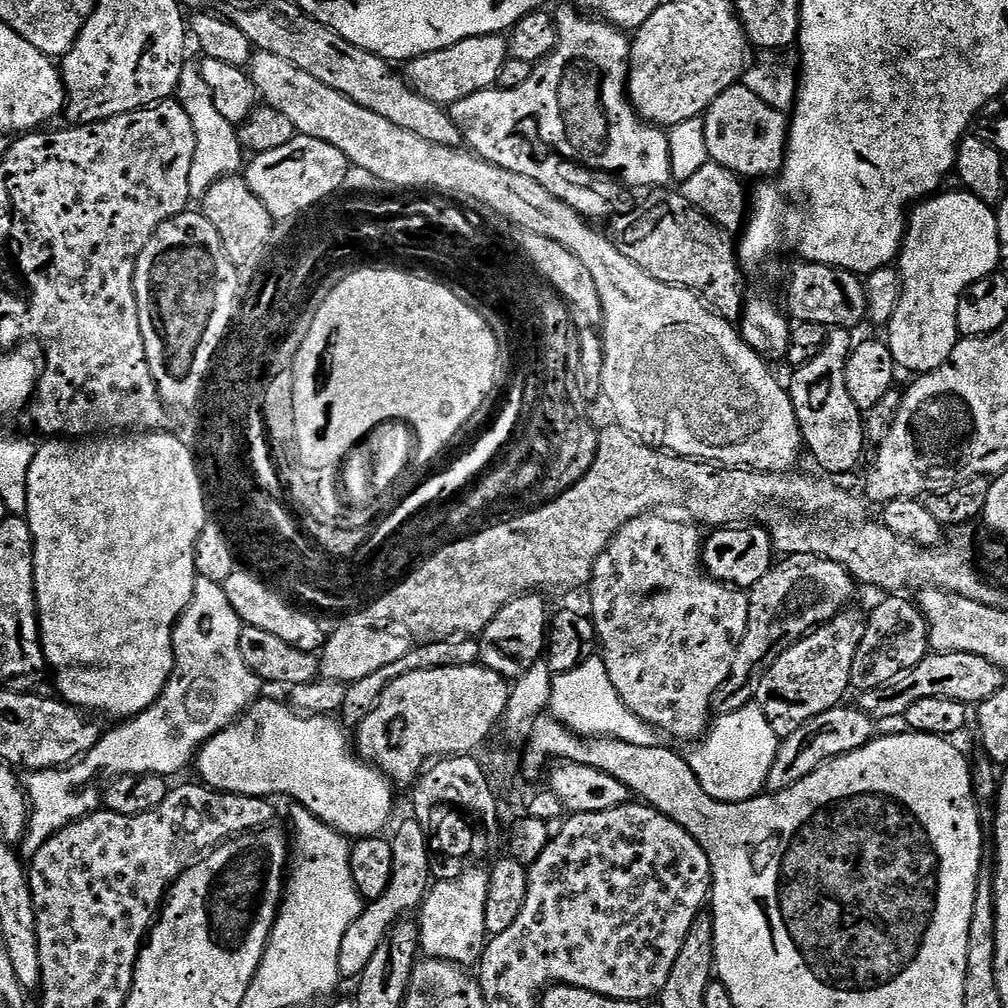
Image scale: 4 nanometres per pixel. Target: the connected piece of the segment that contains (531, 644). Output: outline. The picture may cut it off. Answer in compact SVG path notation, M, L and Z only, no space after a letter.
M529 594L514 598L479 633L480 658L479 663L485 668L494 670L505 678L518 678L526 674L535 664L541 663L546 652L546 641L550 631L550 611L544 605L540 594Z

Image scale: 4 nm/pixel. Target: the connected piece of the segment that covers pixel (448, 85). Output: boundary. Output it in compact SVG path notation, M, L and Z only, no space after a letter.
M503 35L466 38L466 42L446 46L446 50L407 61L406 78L431 101L450 106L470 94L493 87L498 78L498 70L502 70L508 58L508 41Z

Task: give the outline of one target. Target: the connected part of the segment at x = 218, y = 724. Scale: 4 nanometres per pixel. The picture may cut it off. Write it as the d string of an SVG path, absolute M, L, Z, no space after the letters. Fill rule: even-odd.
M197 579L192 601L172 632L176 669L160 697L145 712L123 721L113 732L105 731L94 750L81 756L75 764L67 768L32 770L23 777L30 809L28 830L22 841L25 857L34 855L58 830L92 812L101 811L102 786L117 776L158 774L175 777L175 772L195 761L198 749L207 740L235 724L261 699L262 681L246 664L239 649L241 629L238 614L224 593L224 585Z

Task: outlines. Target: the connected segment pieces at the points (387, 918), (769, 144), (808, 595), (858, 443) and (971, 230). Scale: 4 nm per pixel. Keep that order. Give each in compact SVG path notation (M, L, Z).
M416 818L404 820L400 825L398 824L395 825L396 833L391 833L390 836L394 850L394 874L390 886L386 894L382 894L365 907L359 918L350 926L350 930L346 930L346 938L342 938L340 970L345 977L358 978L366 970L370 958L374 958L374 950L378 950L378 946L387 941L388 933L407 913L404 911L407 908L419 909L430 887L430 879L428 880L429 837L426 835L425 825Z
M743 86L728 88L716 99L703 115L705 142L708 159L721 164L726 170L741 178L772 178L784 164L784 153L788 146L789 117L774 110Z
M789 556L783 562L785 564L777 563L766 578L748 592L748 629L742 642L736 645L732 673L715 694L721 709L745 708L753 703L757 681L767 672L768 665L775 662L785 645L808 635L813 628L828 623L845 611L851 605L848 603L852 595L858 591L856 581L845 568L838 566L838 562L815 556Z
M833 328L828 333L828 340L810 358L810 362L799 365L792 376L790 395L794 414L800 423L800 433L804 435L804 447L825 468L825 473L840 478L860 460L864 452L866 420L862 409L850 398L846 390L846 366L848 355L854 347L853 333L847 328Z
M941 191L917 203L908 214L898 271L904 282L894 318L886 325L886 343L894 362L911 374L938 370L960 336L958 302L963 292L1001 267L996 208L973 192Z

